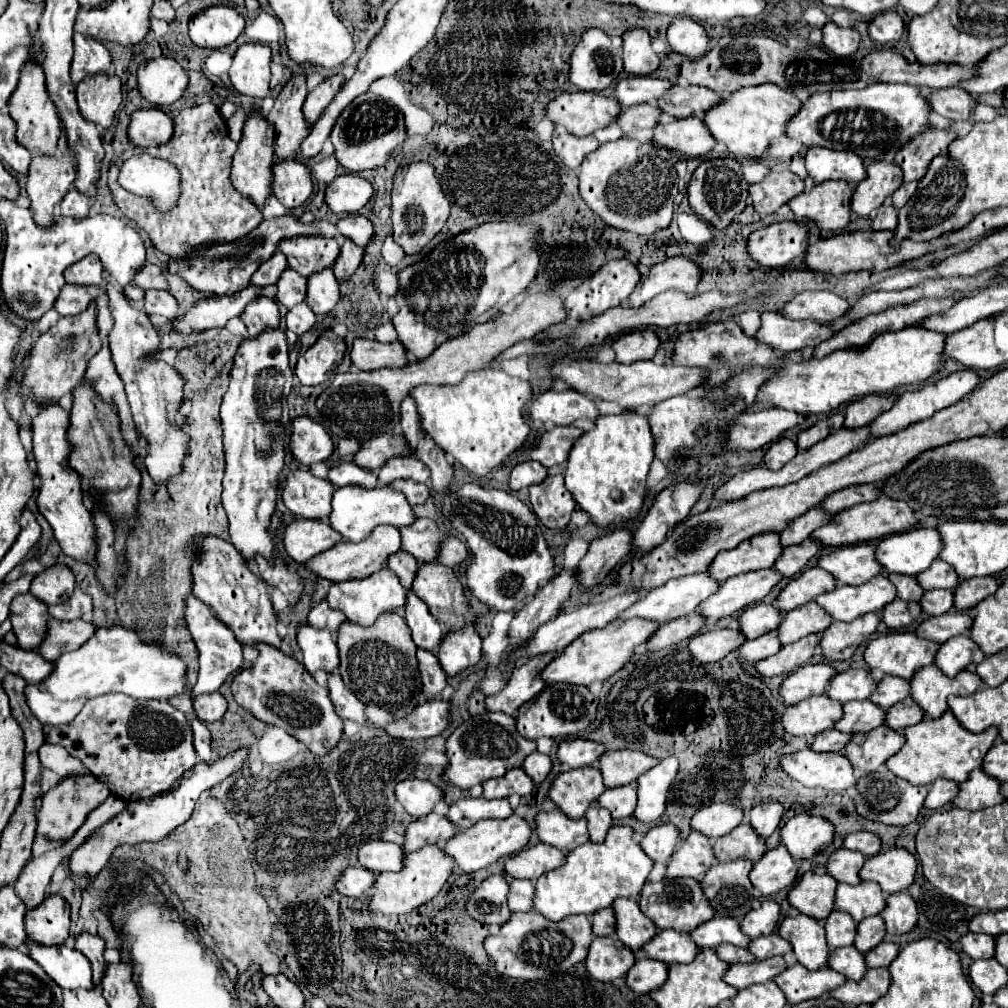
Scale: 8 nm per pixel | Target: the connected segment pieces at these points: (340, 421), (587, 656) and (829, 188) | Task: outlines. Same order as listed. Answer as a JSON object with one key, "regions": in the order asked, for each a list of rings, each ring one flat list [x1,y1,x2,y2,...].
{"regions":[[[548,289,538,295,526,297,514,313,500,315,494,321,474,325,460,337,454,337,442,343,430,359,422,359,410,363,400,369,374,369,374,371,354,371,336,375,330,387,318,397,316,407,320,411,320,423,334,433,336,437,350,437,368,441,374,435,392,433,398,425,400,403,410,395,410,391,418,385,458,385,468,373,482,371,490,367,490,363,508,347,518,341,532,339,536,333,544,331,552,323,560,323,566,319,566,311,562,307,562,299,556,289]],[[616,619,614,623,606,625,604,629,594,629,584,633,582,637,578,637,574,643,570,643,566,649,562,649,562,653,542,671,542,679,546,683,570,683,570,685,590,685,594,681,606,681,608,677,612,677,616,671,620,671,634,655,634,647,642,645,648,641,648,635,652,635,660,625,658,623,650,623,646,619]],[[824,181,810,193,790,199,788,207,800,221,814,221,816,227,836,233,850,223,852,187,844,181]]]}

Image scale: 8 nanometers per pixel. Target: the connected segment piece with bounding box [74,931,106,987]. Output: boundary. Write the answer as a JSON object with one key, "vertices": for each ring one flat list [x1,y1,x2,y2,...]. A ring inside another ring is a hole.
{"vertices":[[82,931,78,937,76,937,76,943,74,947,84,953,92,965,92,975,94,975,94,983,96,987,100,987,100,981,102,981,102,975,106,971,106,961,102,957,104,953,104,939,98,937,98,935,92,935,88,931]]}

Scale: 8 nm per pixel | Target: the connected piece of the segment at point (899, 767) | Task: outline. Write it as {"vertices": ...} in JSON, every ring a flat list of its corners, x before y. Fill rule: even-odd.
{"vertices":[[946,711,940,719,924,719,918,725,906,727,906,745,892,755,886,765,894,775,914,785,930,785,934,779,954,779,962,783,968,779,970,771,982,767,982,759,996,739,998,731,994,731,994,727,974,735,954,719,952,711]]}

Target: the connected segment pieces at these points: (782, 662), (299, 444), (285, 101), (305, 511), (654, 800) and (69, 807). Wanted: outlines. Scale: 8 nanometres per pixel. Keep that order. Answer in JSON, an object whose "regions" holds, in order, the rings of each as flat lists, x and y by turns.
{"regions":[[[808,635,792,645,784,645,782,651,778,651,774,657,758,661,754,663,754,667,762,677,788,675,812,659,814,651,818,649,818,643,820,643,820,635]],[[296,417,292,423,290,451,296,461,314,465,318,461,326,461,332,455,334,443,320,423,312,421,310,417]],[[294,75,292,81,280,91,274,107,268,113,268,121,274,125,274,153,280,161,294,159,300,143,310,133,310,125,302,115,306,99,306,77]],[[294,471,288,475,282,487,282,499,286,507,304,519,322,519,330,517,334,485,326,479,314,477,310,471]],[[666,757,656,767,638,779,638,807,634,817,644,823,654,823,666,813,668,791,678,773,678,759]],[[84,775,84,777,68,777,54,789,42,795,42,809,38,813,38,829,36,835,44,837,46,841,68,841,78,827,86,821,88,813,96,809,100,803,106,801,110,795,110,789,106,783,102,783,94,775]]]}

